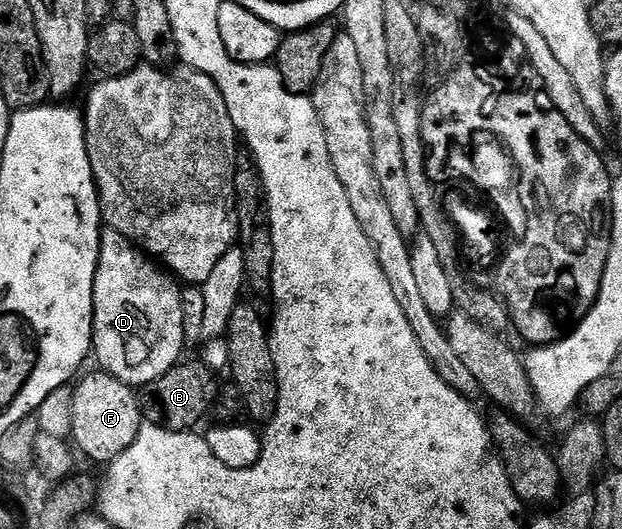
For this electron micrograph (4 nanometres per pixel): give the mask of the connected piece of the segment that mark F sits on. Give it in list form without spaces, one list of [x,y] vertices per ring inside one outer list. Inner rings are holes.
[[[85,373],[75,383],[71,441],[81,455],[84,453],[96,462],[110,464],[118,456],[122,456],[122,452],[126,452],[130,444],[134,444],[142,425],[142,411],[137,391],[133,387],[127,386],[112,374],[95,373]]]

